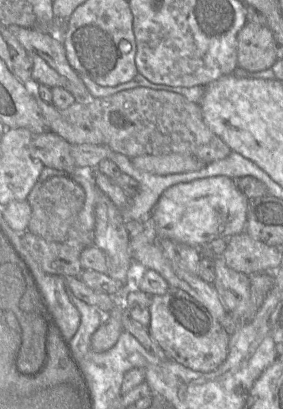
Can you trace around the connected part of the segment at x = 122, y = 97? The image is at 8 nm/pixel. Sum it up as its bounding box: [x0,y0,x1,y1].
[87,87,231,164]

